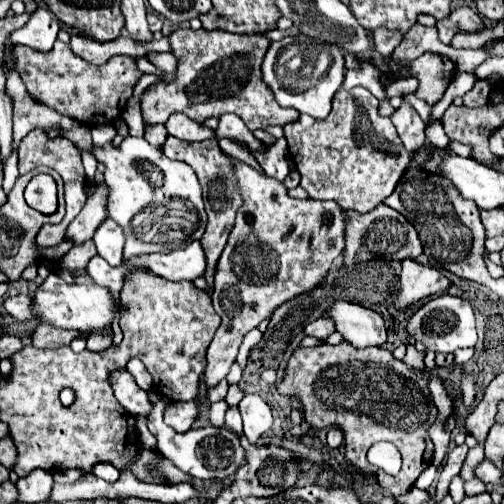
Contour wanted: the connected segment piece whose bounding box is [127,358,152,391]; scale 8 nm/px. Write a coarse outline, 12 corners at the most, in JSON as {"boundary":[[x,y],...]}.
{"boundary":[[131,359],[128,371],[138,386],[146,391],[152,378],[139,359]]}

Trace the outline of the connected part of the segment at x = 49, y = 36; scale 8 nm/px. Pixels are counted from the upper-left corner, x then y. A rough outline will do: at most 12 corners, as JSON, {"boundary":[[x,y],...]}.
{"boundary":[[46,9],[10,35],[12,45],[50,51],[58,21]]}

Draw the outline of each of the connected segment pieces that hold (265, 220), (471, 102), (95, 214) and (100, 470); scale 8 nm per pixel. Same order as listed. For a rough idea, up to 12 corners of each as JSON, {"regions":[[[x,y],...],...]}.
{"regions":[[[234,161],[238,209],[212,289],[204,383],[344,249],[336,201]],[[476,79],[464,95],[464,105],[486,105],[492,87],[488,81]],[[100,183],[68,225],[66,239],[82,245],[106,217],[106,185]],[[98,463],[92,469],[96,477],[116,483],[120,477],[114,465]]]}

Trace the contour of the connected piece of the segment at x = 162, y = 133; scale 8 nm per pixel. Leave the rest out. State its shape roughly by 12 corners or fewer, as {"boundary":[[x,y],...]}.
{"boundary":[[144,125],[144,139],[162,147],[168,137],[164,125]]}

